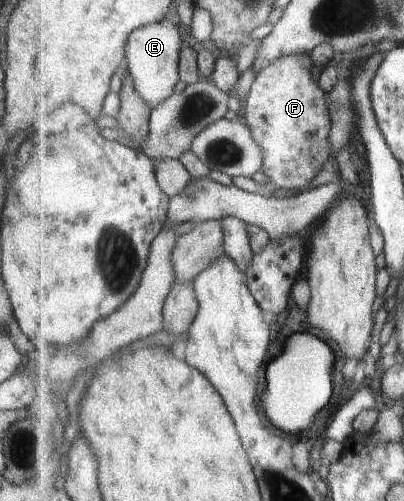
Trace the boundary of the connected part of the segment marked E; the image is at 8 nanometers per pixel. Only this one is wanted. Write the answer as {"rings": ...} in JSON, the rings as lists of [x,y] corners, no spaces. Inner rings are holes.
{"rings":[[[165,19],[158,24],[136,29],[129,40],[129,52],[127,53],[127,64],[129,74],[136,80],[136,88],[148,104],[154,109],[164,104],[176,92],[176,84],[180,82],[181,75],[181,52],[182,36],[177,24]]]}

